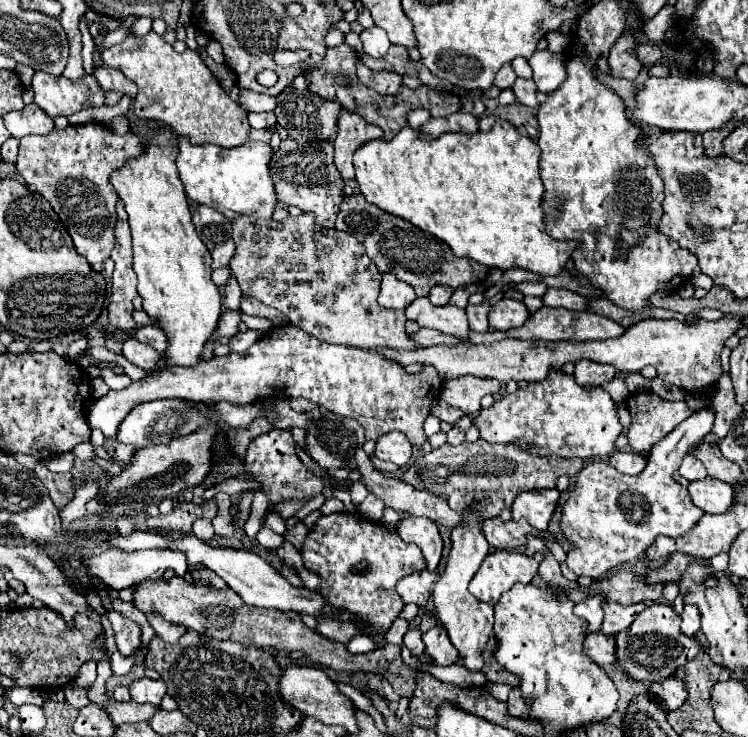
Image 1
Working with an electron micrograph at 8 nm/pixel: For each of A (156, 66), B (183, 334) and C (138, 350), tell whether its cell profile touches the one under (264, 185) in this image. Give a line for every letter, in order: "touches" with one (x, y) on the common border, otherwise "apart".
A: touches (212, 144)
B: touches (177, 171)
C: apart

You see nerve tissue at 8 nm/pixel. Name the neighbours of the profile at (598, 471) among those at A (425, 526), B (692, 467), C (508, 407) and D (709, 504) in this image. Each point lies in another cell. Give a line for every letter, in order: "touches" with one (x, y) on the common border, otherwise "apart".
A: apart
B: touches (681, 461)
C: touches (595, 458)
D: touches (693, 501)

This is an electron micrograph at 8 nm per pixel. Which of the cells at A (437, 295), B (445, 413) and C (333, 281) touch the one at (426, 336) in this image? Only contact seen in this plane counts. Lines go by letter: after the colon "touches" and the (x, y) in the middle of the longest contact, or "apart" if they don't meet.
A: apart
B: apart
C: touches (415, 341)

